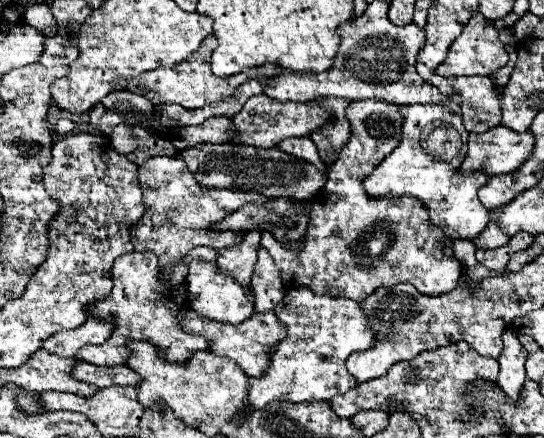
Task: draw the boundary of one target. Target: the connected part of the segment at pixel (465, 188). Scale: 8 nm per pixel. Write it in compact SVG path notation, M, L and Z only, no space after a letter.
M413 104L405 106L405 126L401 144L373 170L365 180L367 194L379 196L417 196L429 210L431 222L449 238L477 238L489 224L489 212L481 204L477 190L491 178L483 170L461 172L467 154L469 132L461 122L461 106L445 104Z

